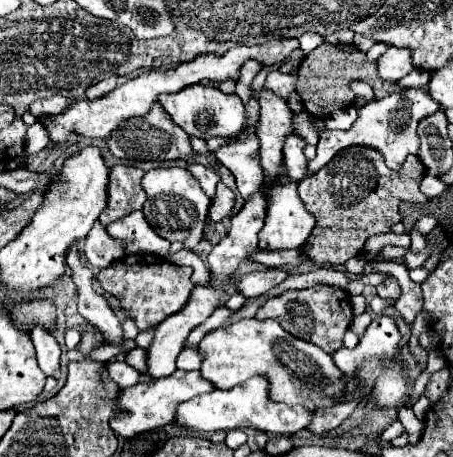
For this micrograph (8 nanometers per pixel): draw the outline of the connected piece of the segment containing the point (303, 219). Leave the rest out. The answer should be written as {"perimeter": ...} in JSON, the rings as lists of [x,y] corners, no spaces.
{"perimeter":[[[263,89],[259,93],[259,107],[261,107],[261,119],[257,125],[257,137],[259,137],[259,163],[265,175],[265,197],[267,197],[267,213],[265,213],[265,225],[259,235],[259,247],[267,249],[299,249],[305,239],[309,237],[315,217],[305,209],[305,203],[301,201],[297,193],[297,181],[291,181],[285,169],[283,159],[283,143],[285,137],[293,131],[293,111],[289,105],[279,99],[275,93]]]}

